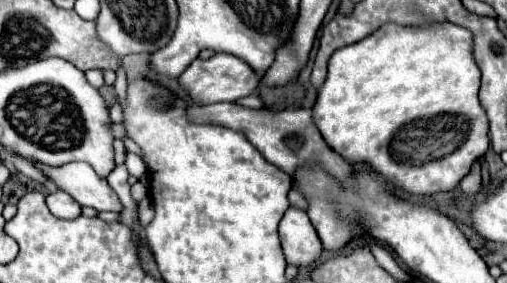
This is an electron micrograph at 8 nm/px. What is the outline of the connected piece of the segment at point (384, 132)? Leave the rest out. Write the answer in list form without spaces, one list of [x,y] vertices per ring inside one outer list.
[[[442,21],[418,27],[386,23],[360,43],[338,49],[328,63],[328,77],[314,105],[322,137],[344,159],[368,163],[408,193],[434,195],[454,189],[470,173],[472,163],[490,147],[488,119],[484,109],[480,117],[478,101],[482,73],[472,47],[474,37],[466,27]]]

